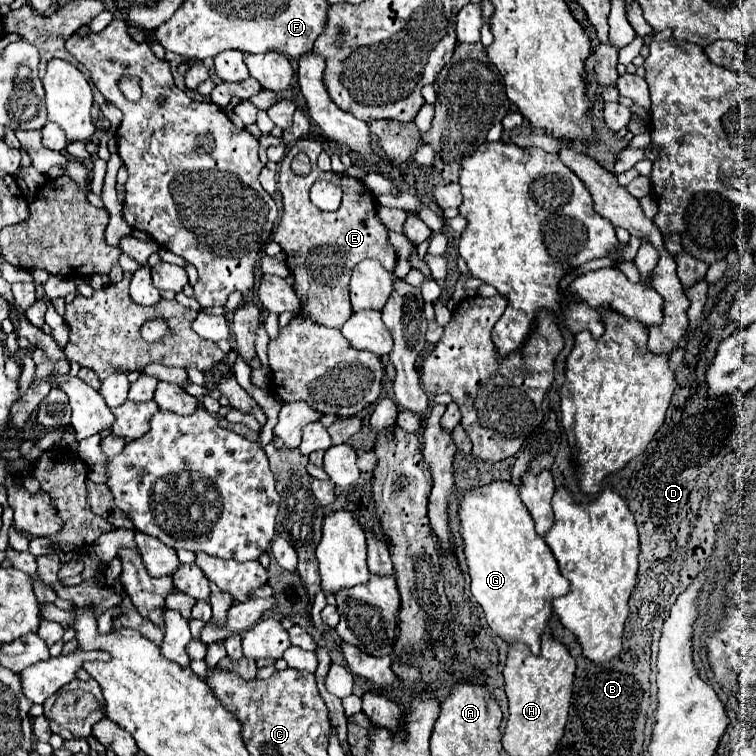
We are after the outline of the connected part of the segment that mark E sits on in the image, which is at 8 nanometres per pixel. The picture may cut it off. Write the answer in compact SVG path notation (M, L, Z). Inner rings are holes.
M299 139L283 157L279 167L279 191L283 197L283 217L273 231L273 241L285 249L285 259L289 271L295 275L295 291L303 299L303 315L311 317L319 325L341 327L351 315L349 301L349 279L351 271L363 259L377 259L387 271L395 269L397 253L389 243L389 233L379 219L377 201L373 193L349 175L325 173L317 167L317 155L321 153L321 143L313 139ZM297 153L305 153L311 161L311 173L301 177L291 171L291 159ZM325 179L343 191L341 207L333 213L317 209L309 199L309 189L315 181Z

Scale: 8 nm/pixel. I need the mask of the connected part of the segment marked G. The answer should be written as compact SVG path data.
M491 481L489 485L465 491L459 497L459 533L471 577L471 595L483 607L489 627L507 643L523 641L533 655L539 655L541 633L553 613L551 599L565 595L569 591L569 583L559 573L557 559L549 551L549 545L541 535L537 535L535 521L519 499L519 487L511 481Z

